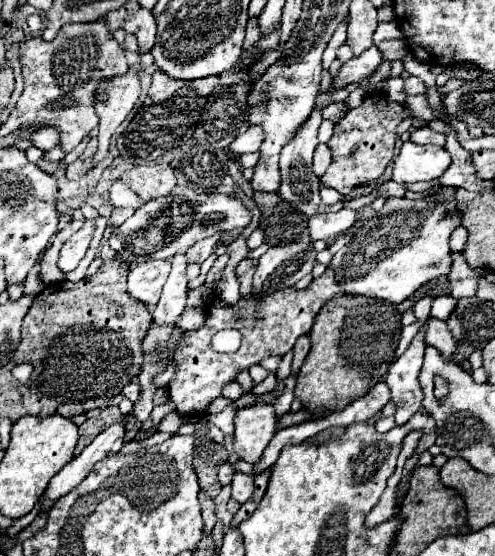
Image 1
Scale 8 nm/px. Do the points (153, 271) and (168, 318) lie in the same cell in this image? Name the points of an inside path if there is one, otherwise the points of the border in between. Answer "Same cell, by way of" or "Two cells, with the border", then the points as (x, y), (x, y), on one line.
Two cells, with the border (152, 309), (158, 305), (159, 297), (161, 296), (163, 290), (163, 285), (166, 283), (167, 277), (170, 275), (171, 262), (169, 260)

